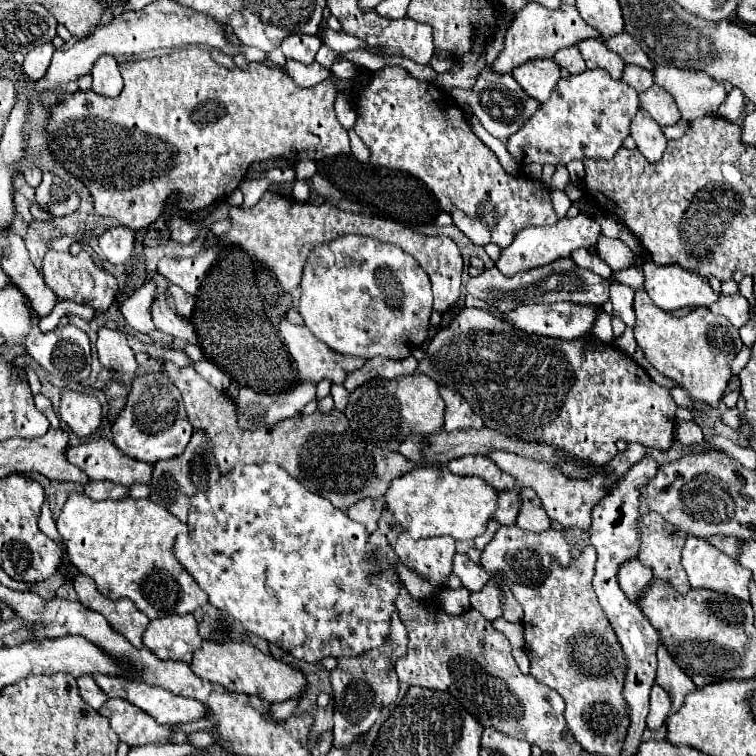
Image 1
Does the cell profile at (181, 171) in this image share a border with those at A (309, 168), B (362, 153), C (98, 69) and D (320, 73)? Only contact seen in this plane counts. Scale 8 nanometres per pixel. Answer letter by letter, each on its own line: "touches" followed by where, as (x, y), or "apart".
A: touches (306, 159)
B: touches (349, 141)
C: touches (122, 87)
D: touches (299, 84)

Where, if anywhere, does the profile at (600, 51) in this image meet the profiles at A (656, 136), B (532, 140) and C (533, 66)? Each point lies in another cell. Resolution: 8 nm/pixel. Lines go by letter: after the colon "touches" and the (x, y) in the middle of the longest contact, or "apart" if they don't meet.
A: apart
B: touches (605, 71)
C: apart

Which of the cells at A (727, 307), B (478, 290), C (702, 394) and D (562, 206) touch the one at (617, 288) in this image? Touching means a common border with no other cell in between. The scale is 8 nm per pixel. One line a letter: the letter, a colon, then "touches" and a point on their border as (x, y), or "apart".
A: apart
B: touches (608, 290)
C: touches (633, 309)
D: apart

